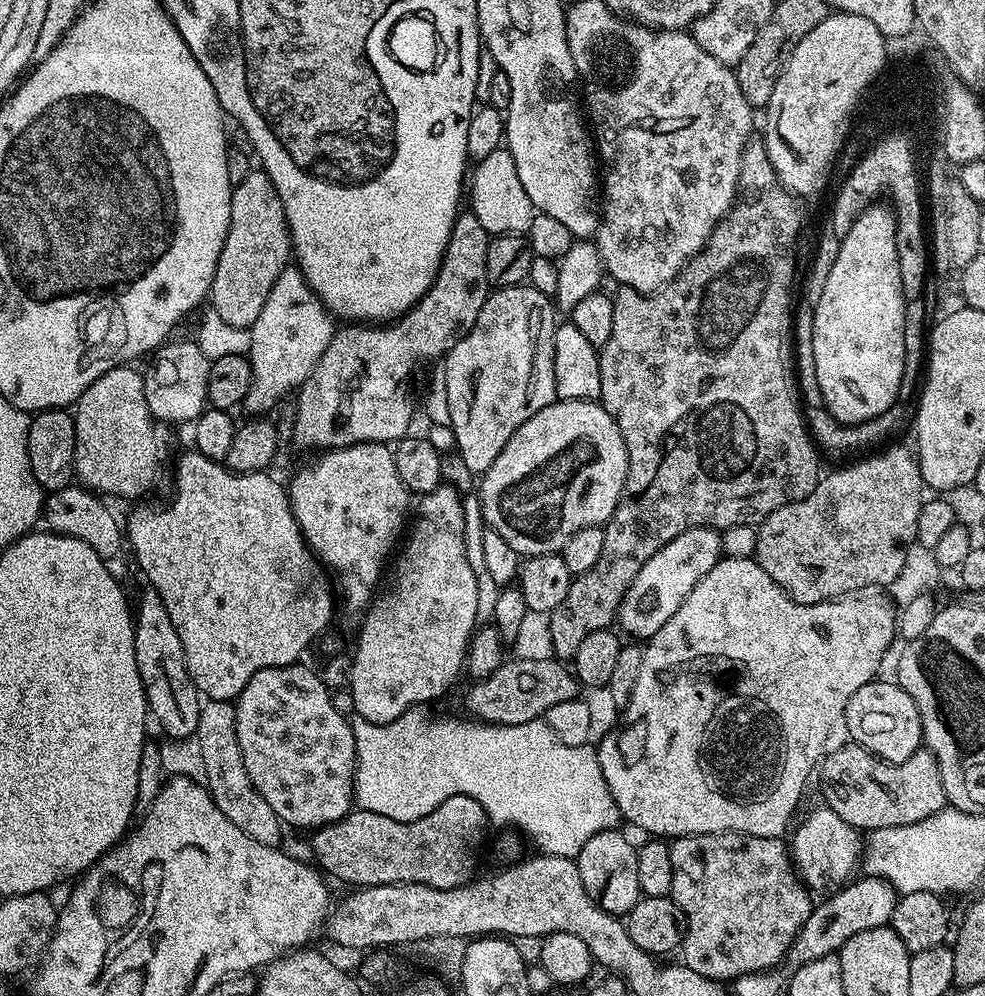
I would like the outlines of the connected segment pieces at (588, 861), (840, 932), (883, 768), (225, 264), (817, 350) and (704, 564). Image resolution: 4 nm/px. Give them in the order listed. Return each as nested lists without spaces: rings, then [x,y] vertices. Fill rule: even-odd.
[[[620,830],[599,832],[582,846],[582,850],[574,858],[578,866],[578,874],[582,878],[582,886],[586,886],[586,894],[594,898],[594,902],[611,916],[627,917],[628,911],[641,898],[638,886],[638,858],[636,848]]]
[[[861,875],[851,882],[835,889],[829,900],[824,900],[813,907],[810,918],[802,926],[802,930],[794,938],[786,957],[789,969],[795,970],[806,966],[806,962],[821,960],[839,953],[840,947],[854,934],[862,934],[862,930],[883,928],[894,914],[894,906],[898,893],[888,880],[881,876]]]
[[[847,743],[833,752],[831,749],[818,765],[823,803],[834,810],[842,822],[870,833],[879,828],[922,822],[946,807],[942,774],[934,754],[927,748],[920,747],[906,762],[890,764],[858,743]]]
[[[253,170],[246,174],[241,184],[235,185],[230,198],[230,226],[226,234],[226,242],[222,246],[222,254],[218,254],[218,266],[214,270],[214,282],[210,293],[211,311],[218,314],[230,326],[250,329],[262,306],[269,297],[270,288],[278,279],[278,274],[290,264],[293,255],[292,235],[288,233],[286,214],[282,206],[282,198],[278,198],[278,190],[274,190],[274,182],[270,182],[263,170]]]
[[[875,202],[854,222],[850,232],[840,241],[840,249],[837,257],[830,266],[830,274],[826,278],[826,286],[822,286],[822,298],[818,298],[816,307],[812,309],[812,335],[810,343],[810,357],[814,360],[814,368],[817,370],[818,387],[824,399],[823,407],[836,419],[837,425],[866,424],[869,420],[878,418],[890,406],[896,403],[900,395],[900,383],[904,380],[904,310],[906,301],[902,292],[902,280],[899,277],[898,250],[895,248],[896,216],[891,207],[883,208],[880,202]]]
[[[691,528],[678,534],[674,542],[666,542],[654,558],[642,565],[638,578],[630,582],[630,590],[626,590],[622,598],[618,613],[618,624],[632,635],[629,637],[647,638],[666,626],[678,606],[686,602],[686,594],[690,594],[690,590],[694,590],[694,586],[698,586],[698,582],[702,582],[702,578],[706,578],[706,574],[710,574],[710,570],[714,570],[716,563],[724,556],[720,538],[721,533],[717,529]]]

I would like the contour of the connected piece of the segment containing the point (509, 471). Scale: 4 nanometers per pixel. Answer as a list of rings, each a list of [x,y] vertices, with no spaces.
[[[557,400],[555,404],[538,410],[538,414],[534,414],[529,420],[522,422],[522,426],[518,426],[518,430],[514,430],[510,442],[506,442],[506,446],[502,446],[502,454],[498,454],[498,458],[494,458],[491,466],[479,477],[480,509],[484,515],[485,525],[498,534],[502,534],[502,538],[506,538],[506,542],[510,542],[510,546],[514,546],[514,550],[520,553],[521,557],[545,556],[551,552],[560,554],[563,553],[566,542],[570,542],[570,538],[574,538],[574,534],[578,534],[578,530],[599,528],[608,523],[622,498],[627,473],[626,442],[622,442],[622,434],[614,422],[614,418],[610,418],[610,414],[604,409],[603,404],[595,400]]]

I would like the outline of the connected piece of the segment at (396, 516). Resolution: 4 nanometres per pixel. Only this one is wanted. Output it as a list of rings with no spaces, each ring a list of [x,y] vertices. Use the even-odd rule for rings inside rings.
[[[351,444],[345,448],[329,448],[321,451],[313,464],[302,465],[293,474],[292,481],[286,484],[288,502],[305,542],[312,555],[334,577],[339,599],[340,596],[344,599],[345,610],[356,617],[372,603],[372,597],[385,575],[384,563],[388,555],[389,560],[393,555],[392,547],[401,543],[410,520],[410,493],[402,478],[398,478],[398,466],[394,466],[392,454],[393,449],[387,444]]]

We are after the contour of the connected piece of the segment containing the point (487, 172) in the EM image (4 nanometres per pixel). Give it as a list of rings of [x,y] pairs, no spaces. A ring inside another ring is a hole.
[[[501,146],[494,150],[494,154],[486,154],[486,158],[479,160],[475,167],[476,173],[473,176],[471,173],[470,176],[470,210],[476,215],[478,222],[482,222],[489,237],[526,234],[530,230],[534,209],[530,198],[526,198],[526,190],[522,190],[522,181],[518,179],[518,166],[514,166],[514,158],[507,147]]]

